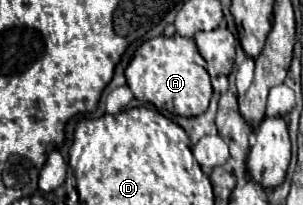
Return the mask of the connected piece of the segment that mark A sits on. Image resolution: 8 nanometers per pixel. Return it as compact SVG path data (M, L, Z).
M154 37L146 41L126 69L128 87L140 101L152 103L158 111L180 117L198 117L208 109L212 97L210 75L196 63L196 43L186 37Z

